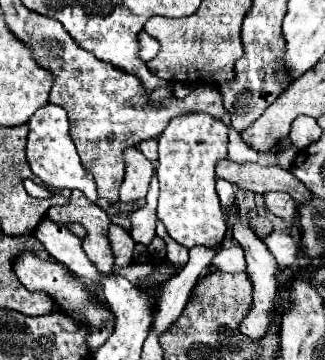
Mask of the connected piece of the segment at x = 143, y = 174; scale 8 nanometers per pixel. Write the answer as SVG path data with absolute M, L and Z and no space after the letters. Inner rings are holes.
M137 148L125 150L125 164L127 164L125 180L119 188L121 202L131 202L131 200L145 198L145 194L149 190L151 176L155 172L155 164L149 162Z

